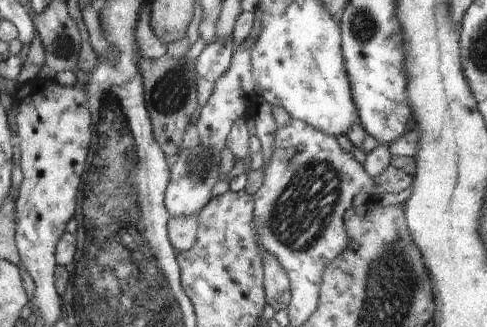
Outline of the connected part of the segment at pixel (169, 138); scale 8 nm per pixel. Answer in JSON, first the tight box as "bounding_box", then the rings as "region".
{"bounding_box":[139,54,197,155],"region":[[[167,54],[160,59],[141,59],[139,72],[144,82],[145,109],[149,113],[153,136],[165,155],[175,155],[183,145],[191,117],[197,111],[197,59],[169,57]]]}

